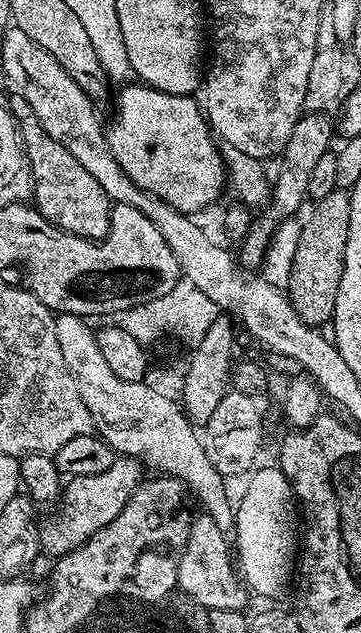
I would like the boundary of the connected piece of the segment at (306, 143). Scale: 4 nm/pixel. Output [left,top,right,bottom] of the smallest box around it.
[236,112,336,269]

